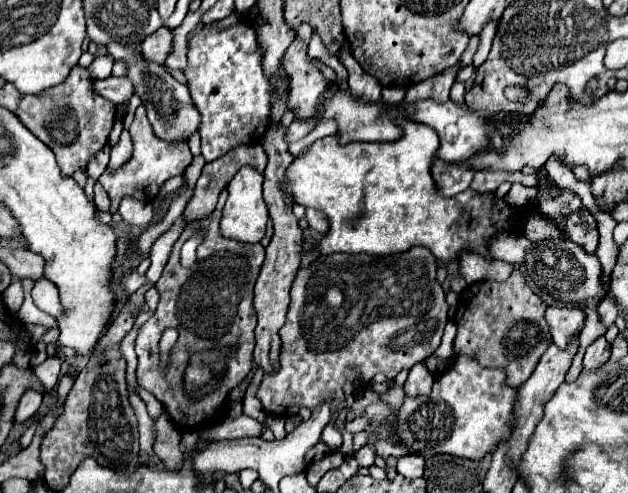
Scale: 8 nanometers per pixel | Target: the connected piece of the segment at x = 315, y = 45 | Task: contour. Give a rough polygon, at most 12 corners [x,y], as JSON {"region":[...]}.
{"region":[[314,33],[308,55],[332,67],[340,78],[348,79],[348,72],[338,57],[330,56],[321,38]]}

